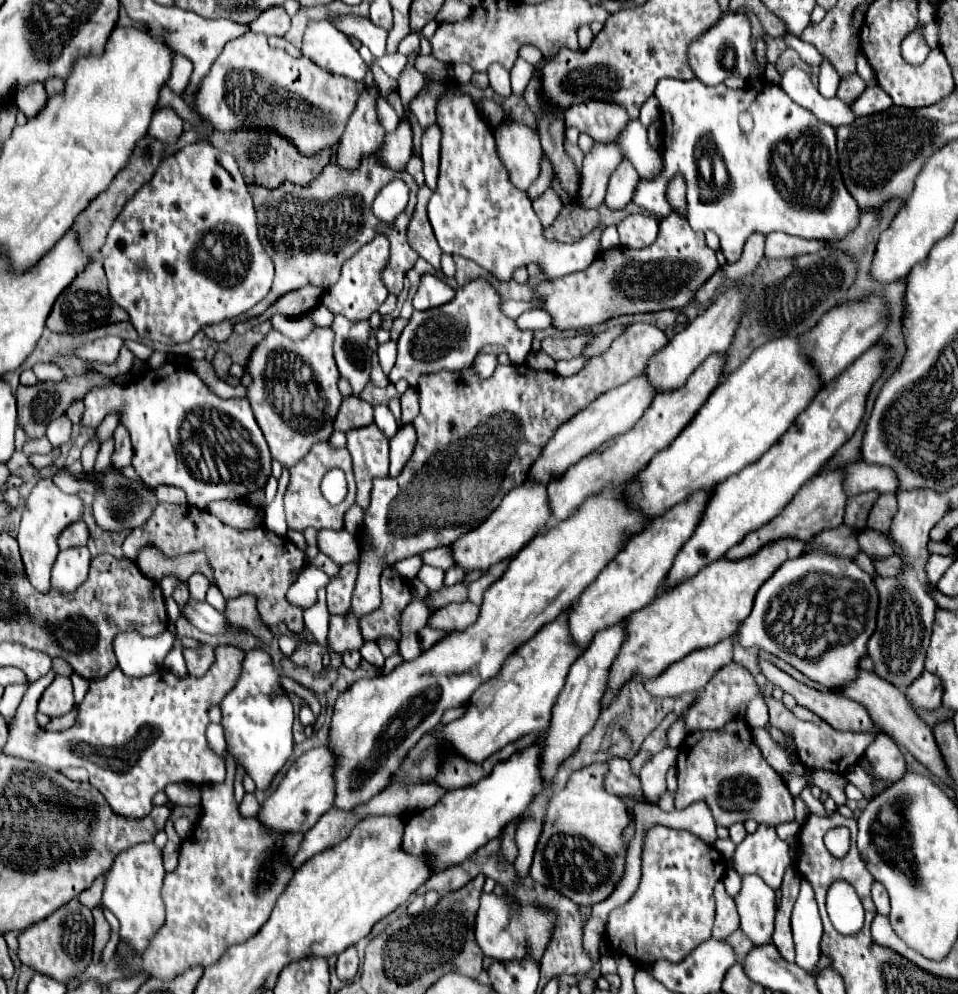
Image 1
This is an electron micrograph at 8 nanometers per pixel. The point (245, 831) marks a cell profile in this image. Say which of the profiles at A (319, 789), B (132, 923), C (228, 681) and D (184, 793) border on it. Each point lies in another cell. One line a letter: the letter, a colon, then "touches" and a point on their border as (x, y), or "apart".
A: touches (276, 831)
B: touches (160, 926)
C: touches (220, 782)
D: touches (200, 796)

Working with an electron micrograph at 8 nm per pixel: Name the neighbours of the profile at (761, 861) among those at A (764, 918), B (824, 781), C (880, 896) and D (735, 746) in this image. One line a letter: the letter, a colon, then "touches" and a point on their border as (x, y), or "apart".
A: touches (760, 879)
B: apart
C: apart
D: touches (768, 825)

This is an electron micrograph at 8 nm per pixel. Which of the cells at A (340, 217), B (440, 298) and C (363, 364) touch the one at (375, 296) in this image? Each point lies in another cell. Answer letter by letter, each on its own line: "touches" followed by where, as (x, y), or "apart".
A: touches (358, 250)
B: apart
C: touches (349, 319)

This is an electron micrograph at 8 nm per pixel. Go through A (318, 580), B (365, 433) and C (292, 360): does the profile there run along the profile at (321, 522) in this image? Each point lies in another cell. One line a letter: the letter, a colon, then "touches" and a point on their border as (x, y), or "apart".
A: apart
B: touches (352, 473)
C: touches (307, 453)

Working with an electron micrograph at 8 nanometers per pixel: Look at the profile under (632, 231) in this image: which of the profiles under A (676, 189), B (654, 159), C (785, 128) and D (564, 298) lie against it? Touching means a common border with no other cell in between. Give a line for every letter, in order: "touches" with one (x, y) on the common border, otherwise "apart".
A: apart
B: apart
C: touches (648, 212)
D: touches (644, 246)

